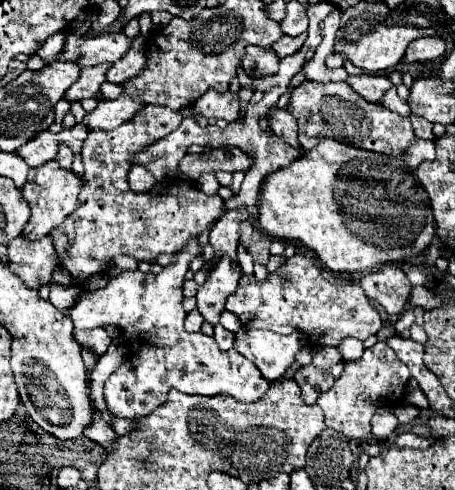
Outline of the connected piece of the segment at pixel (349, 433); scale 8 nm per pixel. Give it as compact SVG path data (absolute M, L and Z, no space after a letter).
M377 341L373 347L365 349L363 357L357 361L345 363L345 371L335 381L335 385L321 393L317 405L325 413L325 425L343 433L349 439L363 439L371 435L371 417L377 407L397 407L403 403L405 383L409 381L409 369L401 363L395 351L387 345Z

